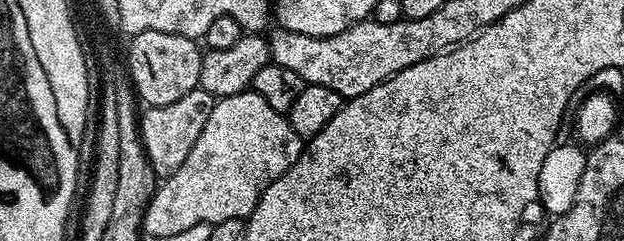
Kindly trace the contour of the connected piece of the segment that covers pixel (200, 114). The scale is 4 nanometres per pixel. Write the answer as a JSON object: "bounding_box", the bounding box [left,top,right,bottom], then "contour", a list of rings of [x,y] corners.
{"bounding_box":[141,88,215,179],"contour":[[[197,88],[188,91],[188,95],[176,99],[176,103],[152,105],[141,114],[142,142],[152,163],[152,171],[157,177],[165,179],[180,171],[180,163],[188,159],[188,151],[192,151],[196,139],[200,139],[200,131],[204,131],[204,123],[208,123],[208,115],[212,115],[215,100],[208,91]]]}

